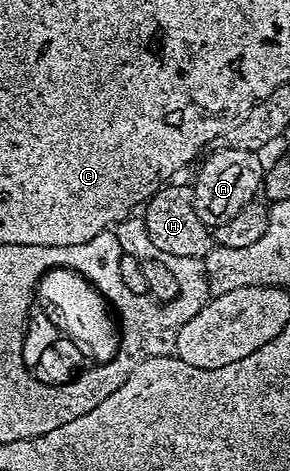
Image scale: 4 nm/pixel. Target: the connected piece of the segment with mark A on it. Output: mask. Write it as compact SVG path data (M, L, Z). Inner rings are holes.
M212 149L207 159L203 162L203 167L199 170L199 175L193 181L191 199L193 208L197 216L208 228L222 226L229 216L237 216L245 204L256 201L263 185L264 163L259 163L260 155L249 150L224 150Z

